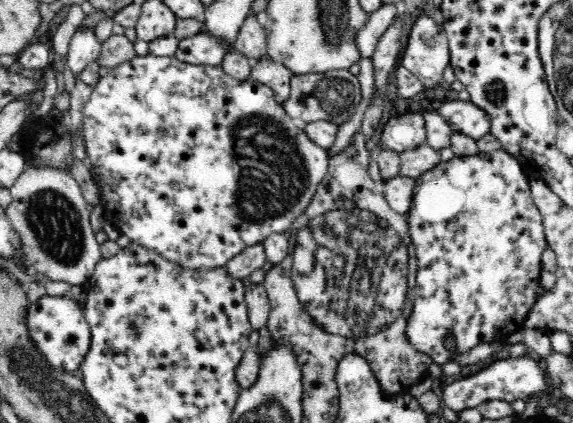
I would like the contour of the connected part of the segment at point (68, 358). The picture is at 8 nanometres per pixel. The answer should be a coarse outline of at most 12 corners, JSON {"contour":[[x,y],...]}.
{"contour":[[30,303],[28,335],[54,370],[80,374],[91,344],[83,306]]}

